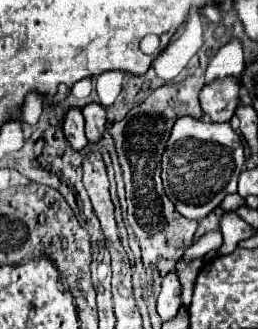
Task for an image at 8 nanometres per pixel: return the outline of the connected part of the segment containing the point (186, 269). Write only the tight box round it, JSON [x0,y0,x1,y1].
[176,257,204,309]

